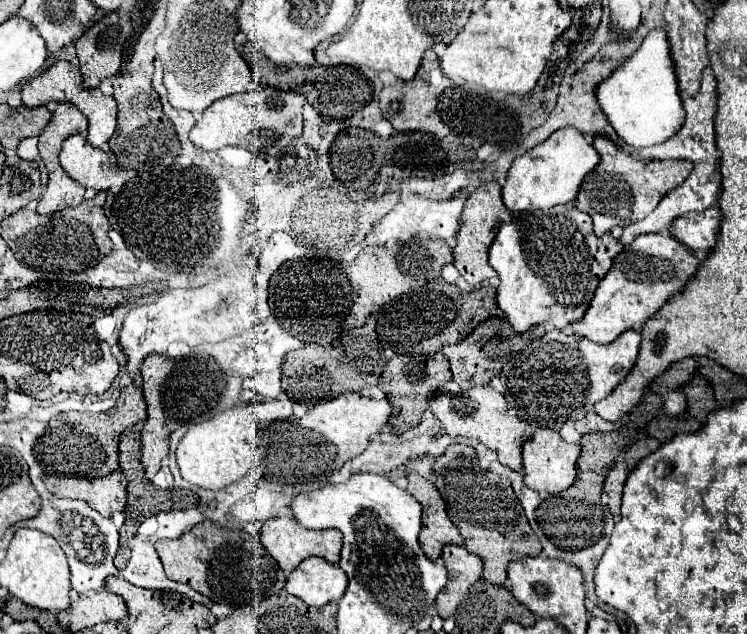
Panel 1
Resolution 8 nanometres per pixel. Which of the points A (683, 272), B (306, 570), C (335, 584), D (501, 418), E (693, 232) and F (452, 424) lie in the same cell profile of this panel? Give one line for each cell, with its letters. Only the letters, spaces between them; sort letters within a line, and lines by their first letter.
A
B C
D F
E

